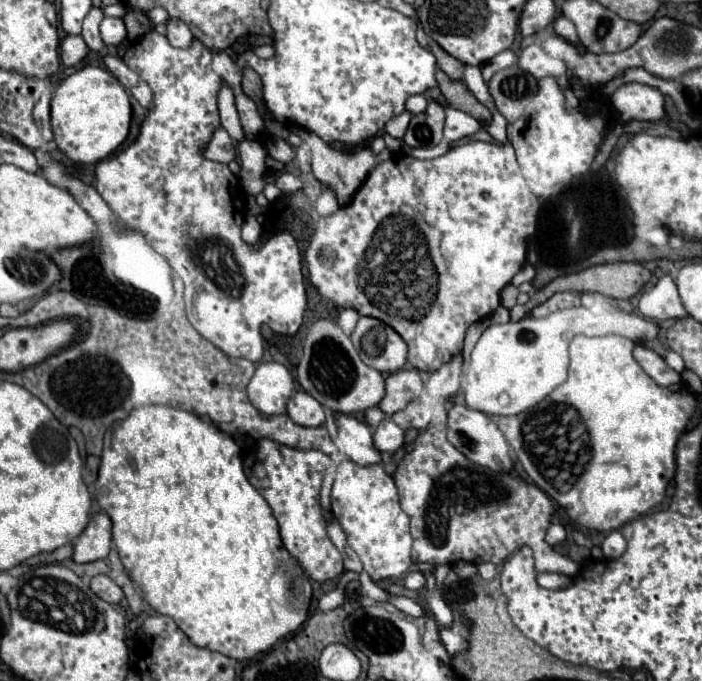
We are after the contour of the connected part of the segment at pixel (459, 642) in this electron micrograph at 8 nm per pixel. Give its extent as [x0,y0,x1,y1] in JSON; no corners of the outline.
[439,627,469,657]

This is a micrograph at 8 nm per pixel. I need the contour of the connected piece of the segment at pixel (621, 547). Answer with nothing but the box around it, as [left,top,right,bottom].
[601,531,625,559]

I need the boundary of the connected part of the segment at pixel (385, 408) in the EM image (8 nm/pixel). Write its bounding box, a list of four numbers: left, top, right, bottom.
[377,369,423,415]

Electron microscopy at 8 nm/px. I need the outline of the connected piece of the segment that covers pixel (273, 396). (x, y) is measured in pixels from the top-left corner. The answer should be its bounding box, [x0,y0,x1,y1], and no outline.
[247,363,293,415]

